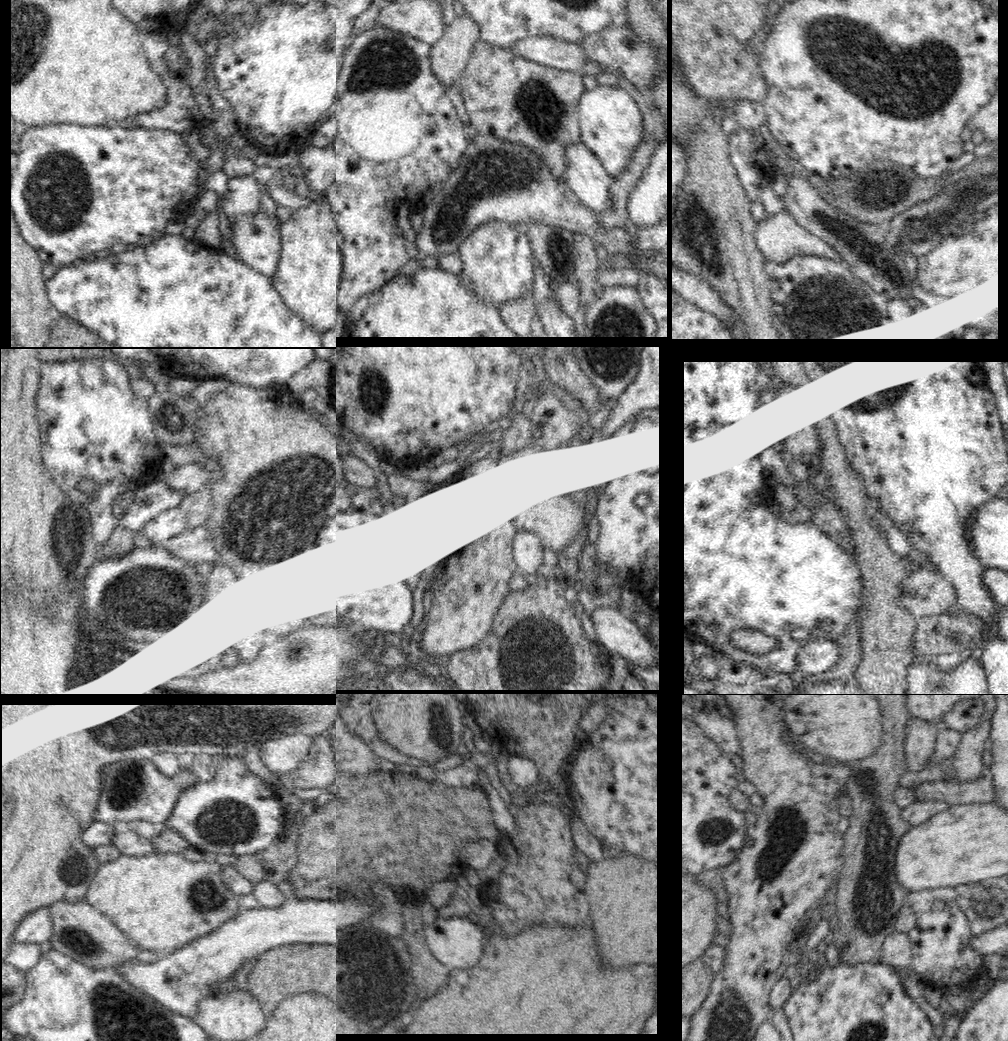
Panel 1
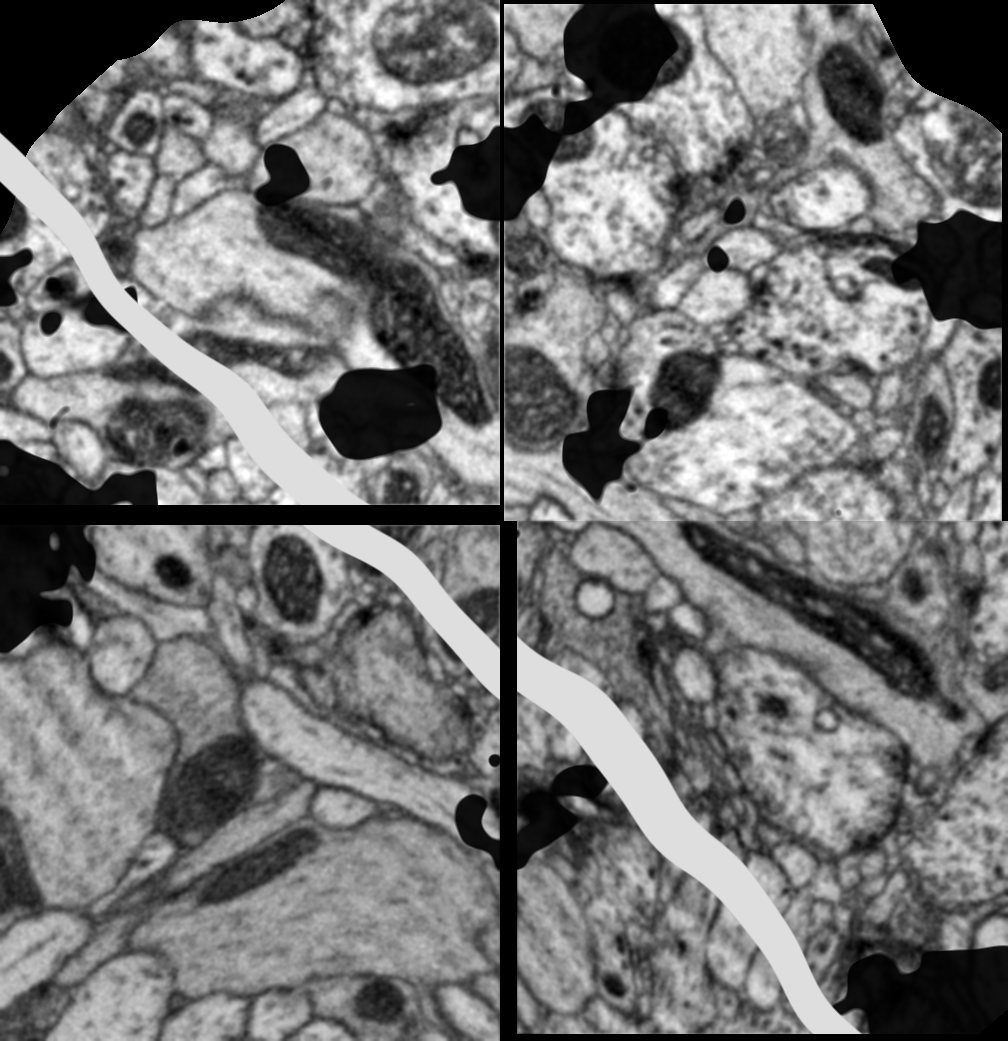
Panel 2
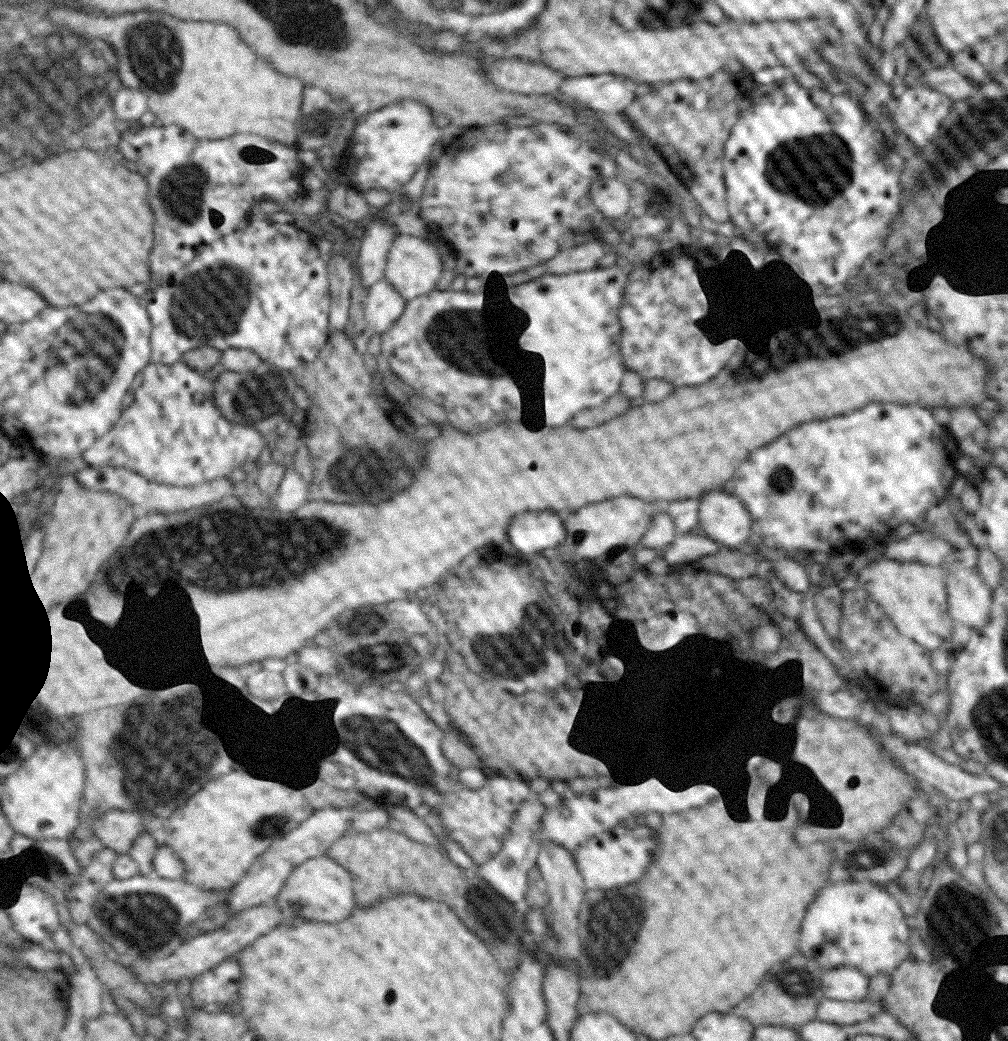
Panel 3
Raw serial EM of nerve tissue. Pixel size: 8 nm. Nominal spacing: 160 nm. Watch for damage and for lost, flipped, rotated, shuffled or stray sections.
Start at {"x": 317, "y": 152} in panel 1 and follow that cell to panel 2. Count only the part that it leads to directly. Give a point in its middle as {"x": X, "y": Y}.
{"x": 743, "y": 249}

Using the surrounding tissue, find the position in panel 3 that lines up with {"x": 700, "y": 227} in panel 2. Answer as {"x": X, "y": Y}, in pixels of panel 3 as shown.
{"x": 342, "y": 240}

